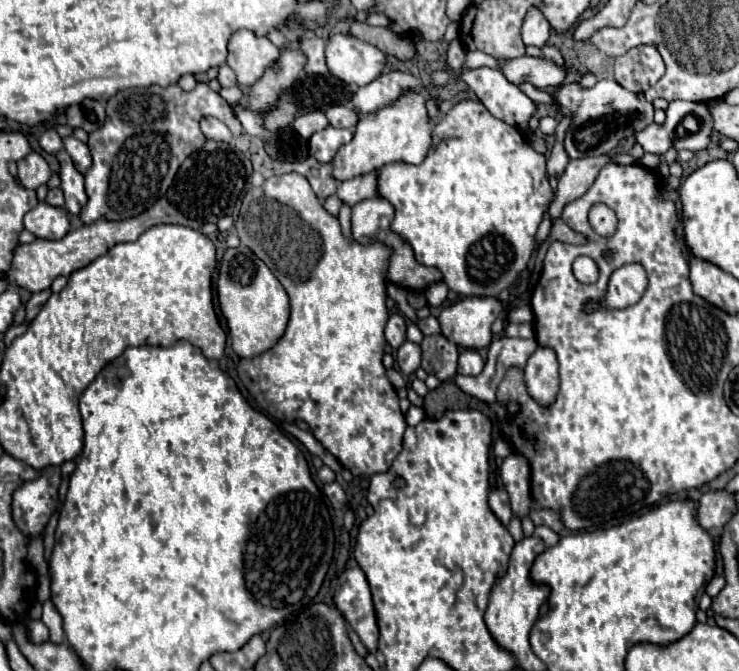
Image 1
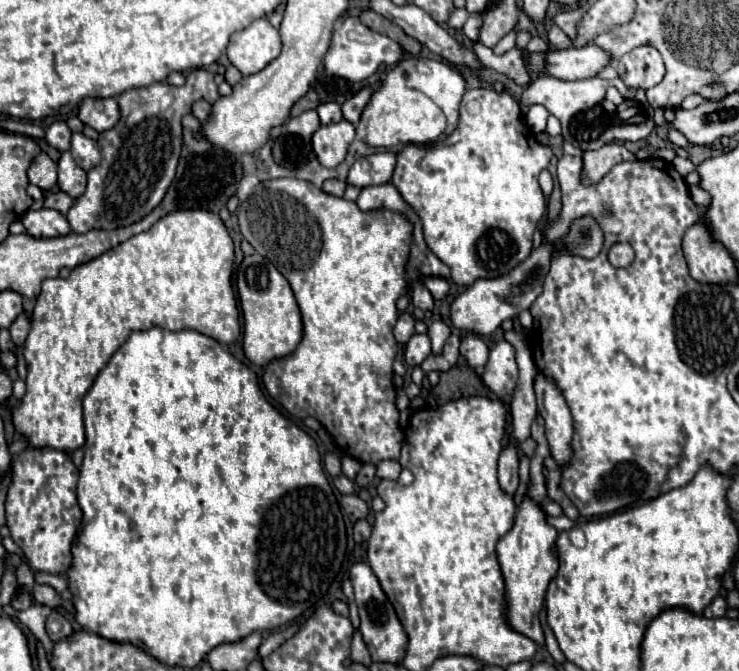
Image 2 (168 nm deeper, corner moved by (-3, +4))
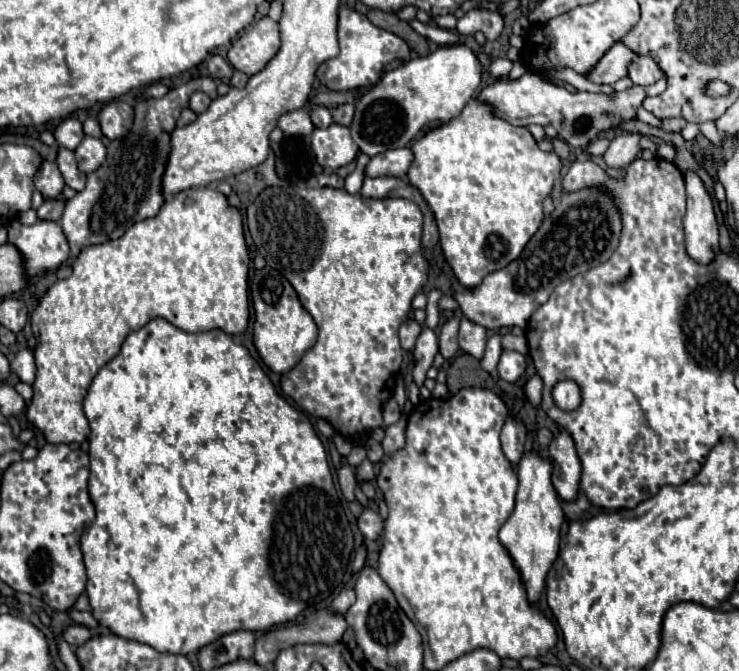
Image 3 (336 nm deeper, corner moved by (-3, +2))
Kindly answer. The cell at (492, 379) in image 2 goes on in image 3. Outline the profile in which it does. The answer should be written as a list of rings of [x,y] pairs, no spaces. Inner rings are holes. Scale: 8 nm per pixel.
[[[504,350],[502,358],[498,362],[498,374],[502,380],[506,382],[516,382],[526,370],[526,360],[520,352],[512,352],[512,350]]]

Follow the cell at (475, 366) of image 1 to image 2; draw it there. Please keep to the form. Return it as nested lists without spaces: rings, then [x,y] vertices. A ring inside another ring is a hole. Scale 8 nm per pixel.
[[[466,334],[466,336],[462,338],[462,344],[460,344],[460,354],[466,358],[466,362],[468,362],[472,368],[480,370],[480,368],[484,368],[486,362],[488,362],[490,348],[486,346],[486,342],[484,342],[480,336],[476,336],[476,334]]]

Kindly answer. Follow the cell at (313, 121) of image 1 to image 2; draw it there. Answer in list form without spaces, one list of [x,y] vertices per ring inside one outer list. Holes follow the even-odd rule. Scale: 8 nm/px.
[[[316,110],[302,112],[300,116],[288,118],[288,122],[286,122],[286,130],[290,134],[298,134],[298,136],[304,136],[304,138],[310,138],[318,128],[320,128],[320,120],[318,120]]]

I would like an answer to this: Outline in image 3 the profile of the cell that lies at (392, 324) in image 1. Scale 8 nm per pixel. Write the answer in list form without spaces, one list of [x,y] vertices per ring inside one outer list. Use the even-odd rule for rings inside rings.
[[[408,318],[400,330],[398,330],[398,336],[400,336],[400,344],[404,350],[412,350],[414,348],[414,342],[418,338],[418,334],[422,332],[422,326],[414,320],[414,318]]]

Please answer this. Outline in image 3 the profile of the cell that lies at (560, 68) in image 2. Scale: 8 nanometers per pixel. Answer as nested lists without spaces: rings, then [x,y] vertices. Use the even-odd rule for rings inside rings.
[[[616,42],[600,60],[598,64],[586,74],[586,78],[594,84],[608,84],[612,86],[616,80],[628,74],[628,64],[632,60],[632,50],[624,44]]]

